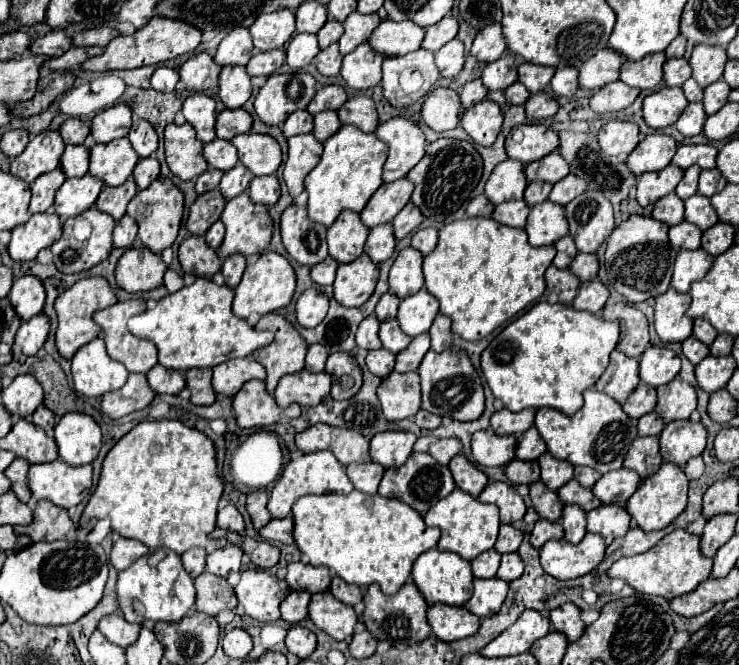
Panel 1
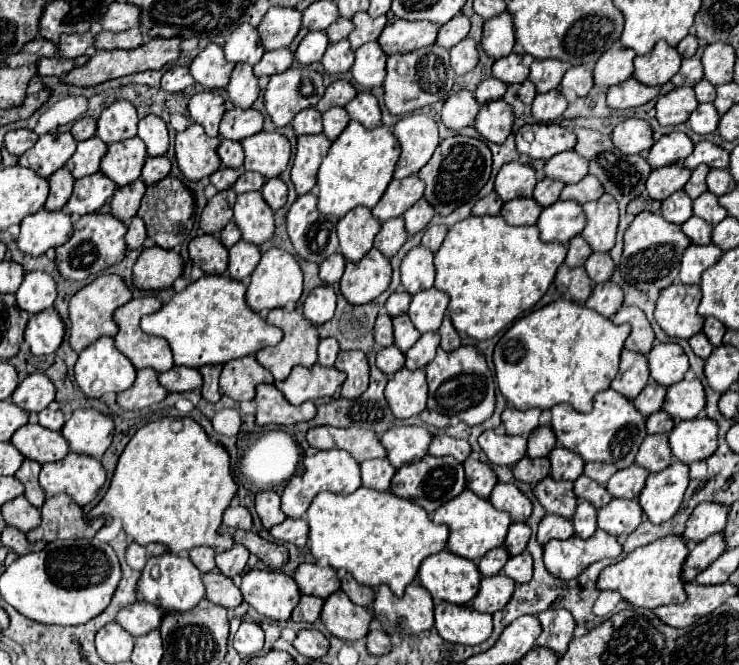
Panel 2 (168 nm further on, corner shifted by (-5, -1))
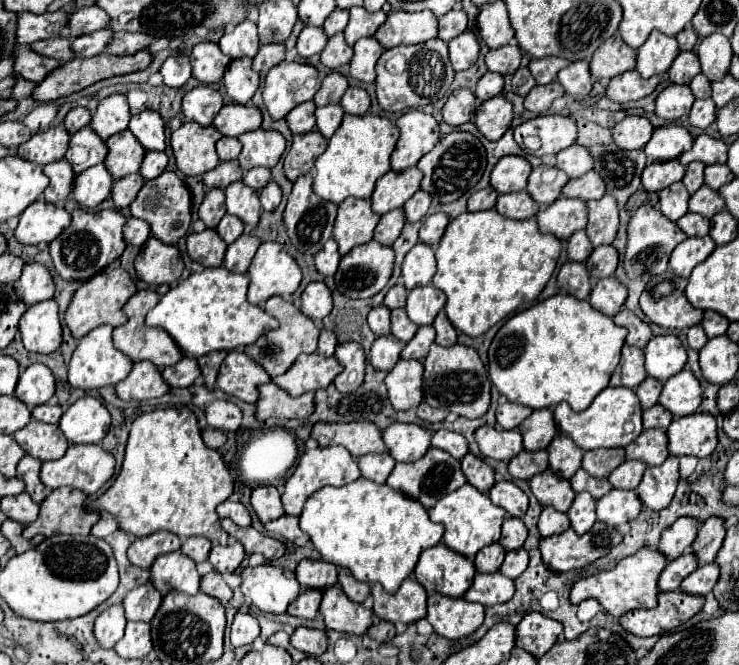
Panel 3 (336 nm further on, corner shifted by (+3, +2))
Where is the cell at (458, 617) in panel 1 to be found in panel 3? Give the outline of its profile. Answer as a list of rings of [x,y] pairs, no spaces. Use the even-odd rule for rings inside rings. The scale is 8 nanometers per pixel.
[[[435,592],[427,602],[427,620],[439,636],[455,640],[473,634],[483,624],[483,606]]]

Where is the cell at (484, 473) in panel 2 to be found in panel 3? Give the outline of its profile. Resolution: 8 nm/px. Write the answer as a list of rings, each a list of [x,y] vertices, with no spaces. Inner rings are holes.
[[[467,454],[463,460],[463,474],[467,476],[467,482],[473,484],[475,488],[479,488],[481,492],[489,492],[495,484],[495,472],[491,466],[487,466],[481,458]]]

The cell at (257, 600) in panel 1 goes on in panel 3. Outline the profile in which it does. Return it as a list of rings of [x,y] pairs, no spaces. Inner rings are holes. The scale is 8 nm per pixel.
[[[273,564],[245,568],[241,576],[241,590],[245,598],[249,598],[259,610],[269,614],[283,614],[301,592],[295,574]]]

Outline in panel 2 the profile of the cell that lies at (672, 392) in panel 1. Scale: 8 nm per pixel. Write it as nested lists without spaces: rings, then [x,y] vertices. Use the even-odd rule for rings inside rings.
[[[683,379],[667,389],[663,411],[673,417],[675,423],[695,419],[705,407],[705,393],[699,379]]]

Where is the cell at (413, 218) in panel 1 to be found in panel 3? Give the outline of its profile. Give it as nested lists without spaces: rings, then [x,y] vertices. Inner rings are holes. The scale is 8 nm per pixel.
[[[419,190],[415,196],[411,196],[411,200],[403,206],[407,222],[419,222],[425,218],[427,210],[431,204],[431,196],[425,190]]]

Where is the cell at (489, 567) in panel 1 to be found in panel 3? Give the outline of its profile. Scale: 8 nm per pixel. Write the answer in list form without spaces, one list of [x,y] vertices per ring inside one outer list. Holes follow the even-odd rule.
[[[489,544],[475,556],[477,572],[497,572],[505,560],[505,548],[501,544]]]

